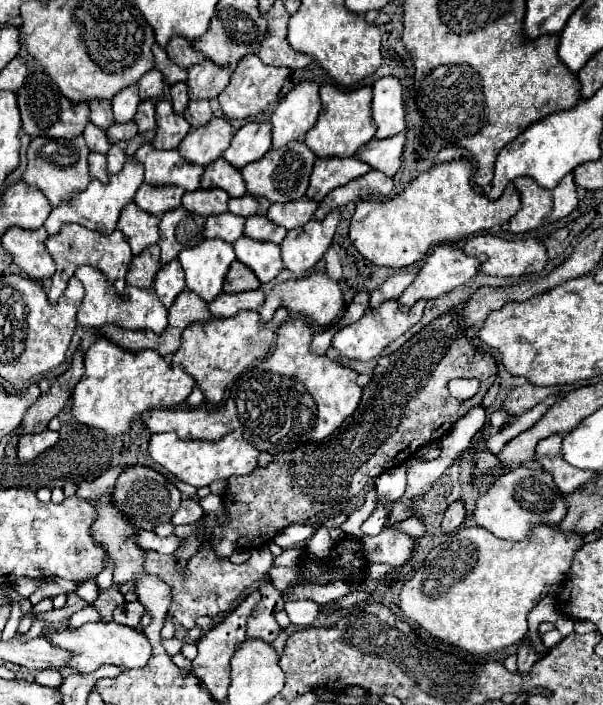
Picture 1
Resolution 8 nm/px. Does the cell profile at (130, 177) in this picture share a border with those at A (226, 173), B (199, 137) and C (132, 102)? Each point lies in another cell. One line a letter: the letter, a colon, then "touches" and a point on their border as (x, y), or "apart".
A: apart
B: apart
C: apart

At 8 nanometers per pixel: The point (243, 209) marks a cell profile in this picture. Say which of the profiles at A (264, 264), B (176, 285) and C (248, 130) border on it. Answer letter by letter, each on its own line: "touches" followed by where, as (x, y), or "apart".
A: apart
B: apart
C: apart

